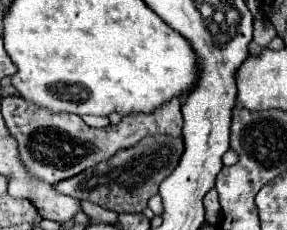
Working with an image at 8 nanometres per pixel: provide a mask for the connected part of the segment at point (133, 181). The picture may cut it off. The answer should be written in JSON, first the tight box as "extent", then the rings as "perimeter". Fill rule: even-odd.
{"extent":[56,136,184,214],"perimeter":[[[146,136],[142,142],[136,146],[120,150],[116,156],[112,156],[106,162],[100,162],[94,168],[84,170],[82,174],[62,180],[56,184],[56,190],[60,194],[78,198],[78,200],[90,200],[106,210],[114,210],[118,214],[122,212],[142,212],[146,204],[146,194],[148,198],[158,194],[160,182],[178,166],[178,160],[182,158],[184,150],[184,140],[182,136]]]}

